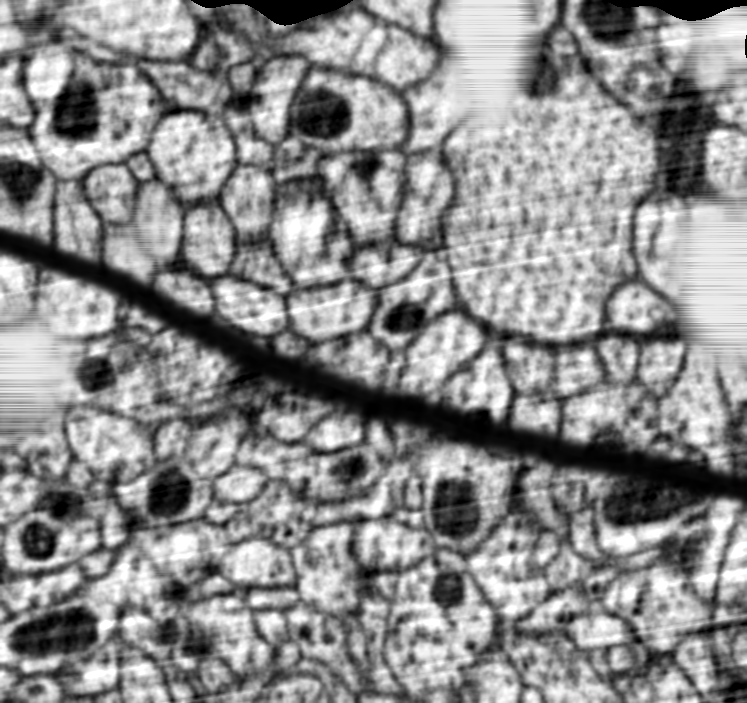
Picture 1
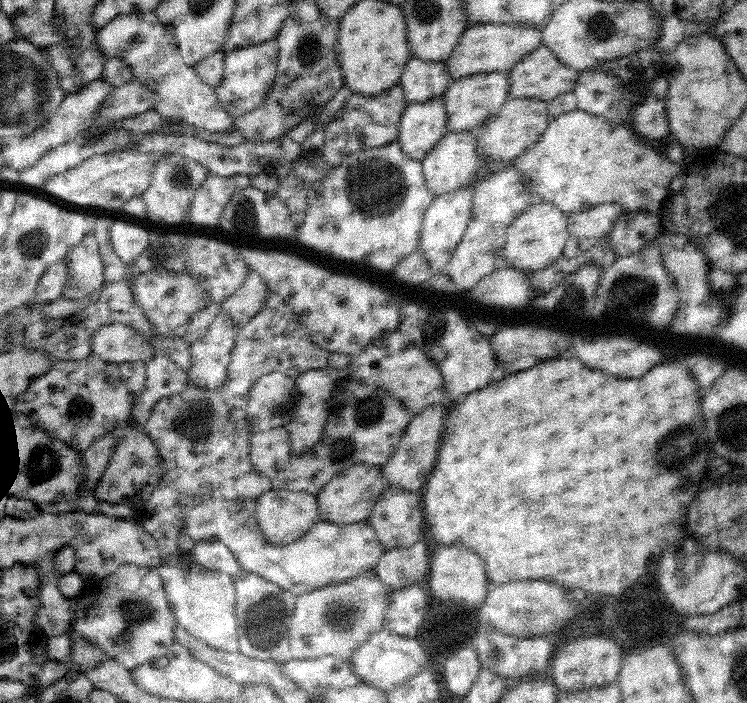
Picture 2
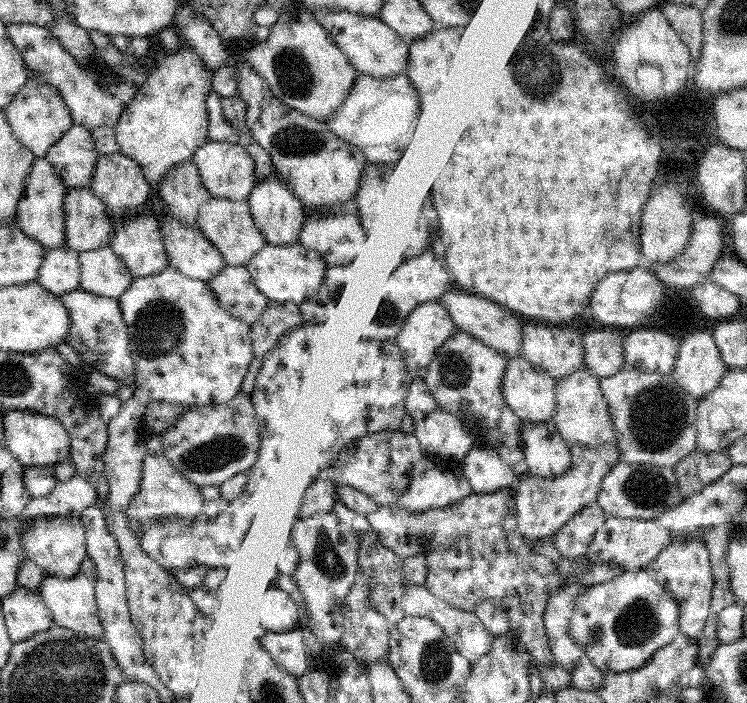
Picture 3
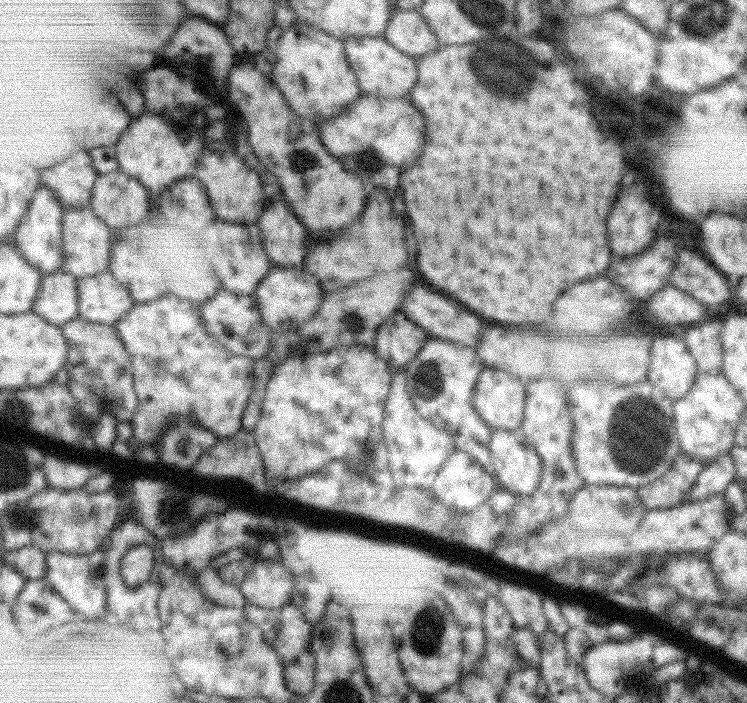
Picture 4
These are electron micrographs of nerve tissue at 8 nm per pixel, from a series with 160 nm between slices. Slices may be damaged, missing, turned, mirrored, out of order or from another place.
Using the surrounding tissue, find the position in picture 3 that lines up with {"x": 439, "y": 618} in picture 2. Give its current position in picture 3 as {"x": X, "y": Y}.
{"x": 672, "y": 316}

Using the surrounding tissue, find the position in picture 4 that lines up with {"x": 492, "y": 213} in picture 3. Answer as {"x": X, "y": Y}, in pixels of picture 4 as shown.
{"x": 473, "y": 216}

